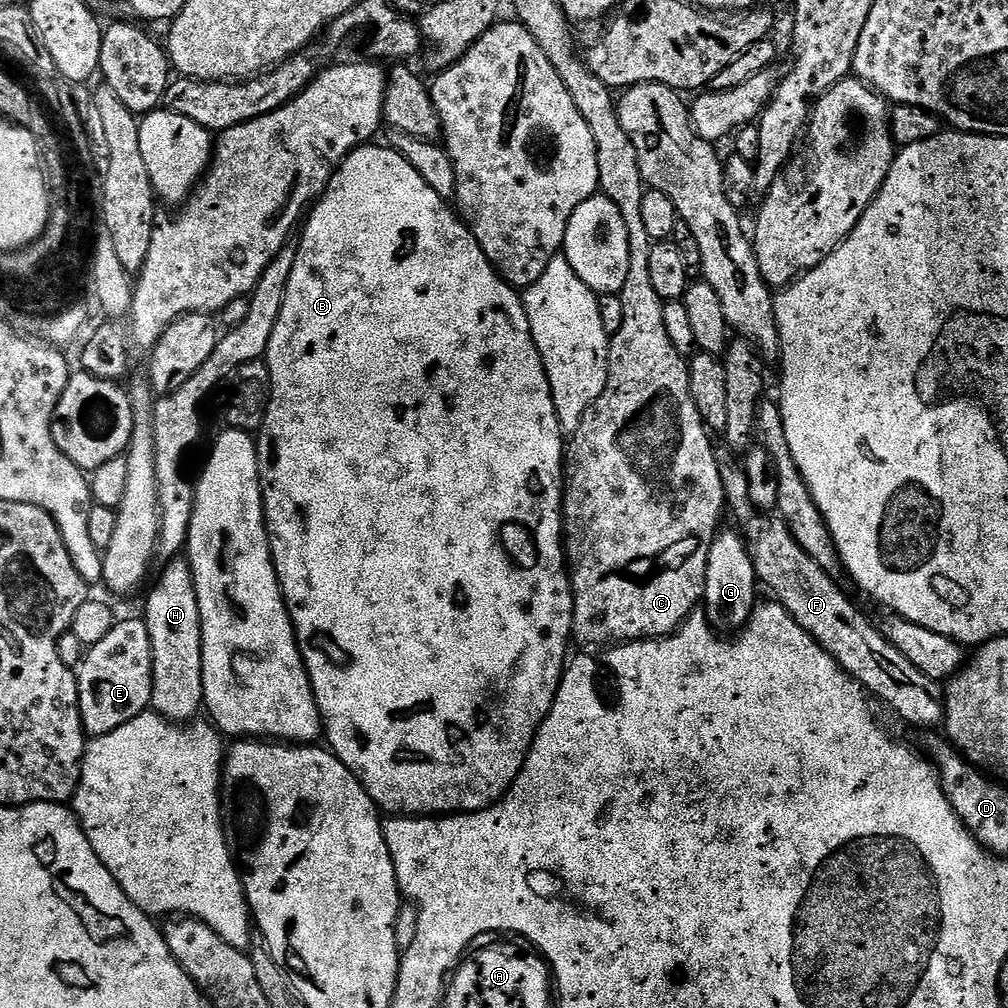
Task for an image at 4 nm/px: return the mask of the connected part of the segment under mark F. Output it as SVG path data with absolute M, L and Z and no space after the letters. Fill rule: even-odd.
M725 467L723 473L726 504L730 509L730 516L740 523L738 528L748 544L748 553L754 562L757 581L763 587L765 584L776 595L773 596L775 603L781 604L794 618L794 622L802 626L802 630L809 632L840 663L840 669L864 687L869 697L877 701L880 699L886 707L893 708L908 724L917 724L920 728L939 729L944 722L944 693L941 685L937 681L926 678L926 674L922 674L922 670L918 670L914 662L908 661L903 654L898 654L898 650L894 650L894 646L886 639L883 631L877 625L875 628L864 617L863 610L856 608L855 602L832 581L833 573L818 566L818 562L814 562L814 558L810 558L810 554L806 554L806 550L798 546L784 520L754 506L748 493L748 480L739 467Z

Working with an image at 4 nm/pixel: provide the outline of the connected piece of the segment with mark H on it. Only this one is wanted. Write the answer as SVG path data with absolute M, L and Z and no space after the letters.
M187 559L167 561L160 581L152 588L144 604L142 619L150 630L152 647L151 711L173 722L192 722L204 708L202 690L202 614L194 590L192 567Z

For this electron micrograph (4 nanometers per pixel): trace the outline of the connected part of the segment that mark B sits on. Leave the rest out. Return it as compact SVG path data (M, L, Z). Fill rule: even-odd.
M369 142L354 151L340 163L328 189L315 201L314 207L307 213L306 223L299 233L300 244L296 248L294 270L290 270L290 282L286 282L286 298L282 302L282 310L278 314L278 322L274 326L274 334L270 334L266 363L270 370L272 396L268 399L266 418L256 440L256 456L260 460L260 483L264 489L264 507L266 523L272 541L272 559L276 561L276 576L280 580L280 593L288 607L292 625L296 631L296 644L304 659L308 677L312 683L312 692L316 695L316 705L320 711L322 732L328 741L327 747L350 769L360 780L360 785L370 794L381 813L392 816L430 816L433 814L459 814L462 812L481 812L500 800L508 792L508 788L518 778L524 765L524 757L528 755L528 747L540 728L541 722L548 717L554 698L558 694L560 680L564 677L566 661L569 659L568 640L573 639L572 615L572 582L569 569L566 567L566 553L562 543L564 535L564 454L566 451L566 433L560 429L558 414L554 410L554 398L550 390L550 382L546 378L546 370L542 366L542 358L534 346L534 338L530 330L528 315L524 309L521 293L513 288L486 258L482 246L474 238L474 234L463 219L450 207L443 196L434 194L391 146L379 148L379 143Z

